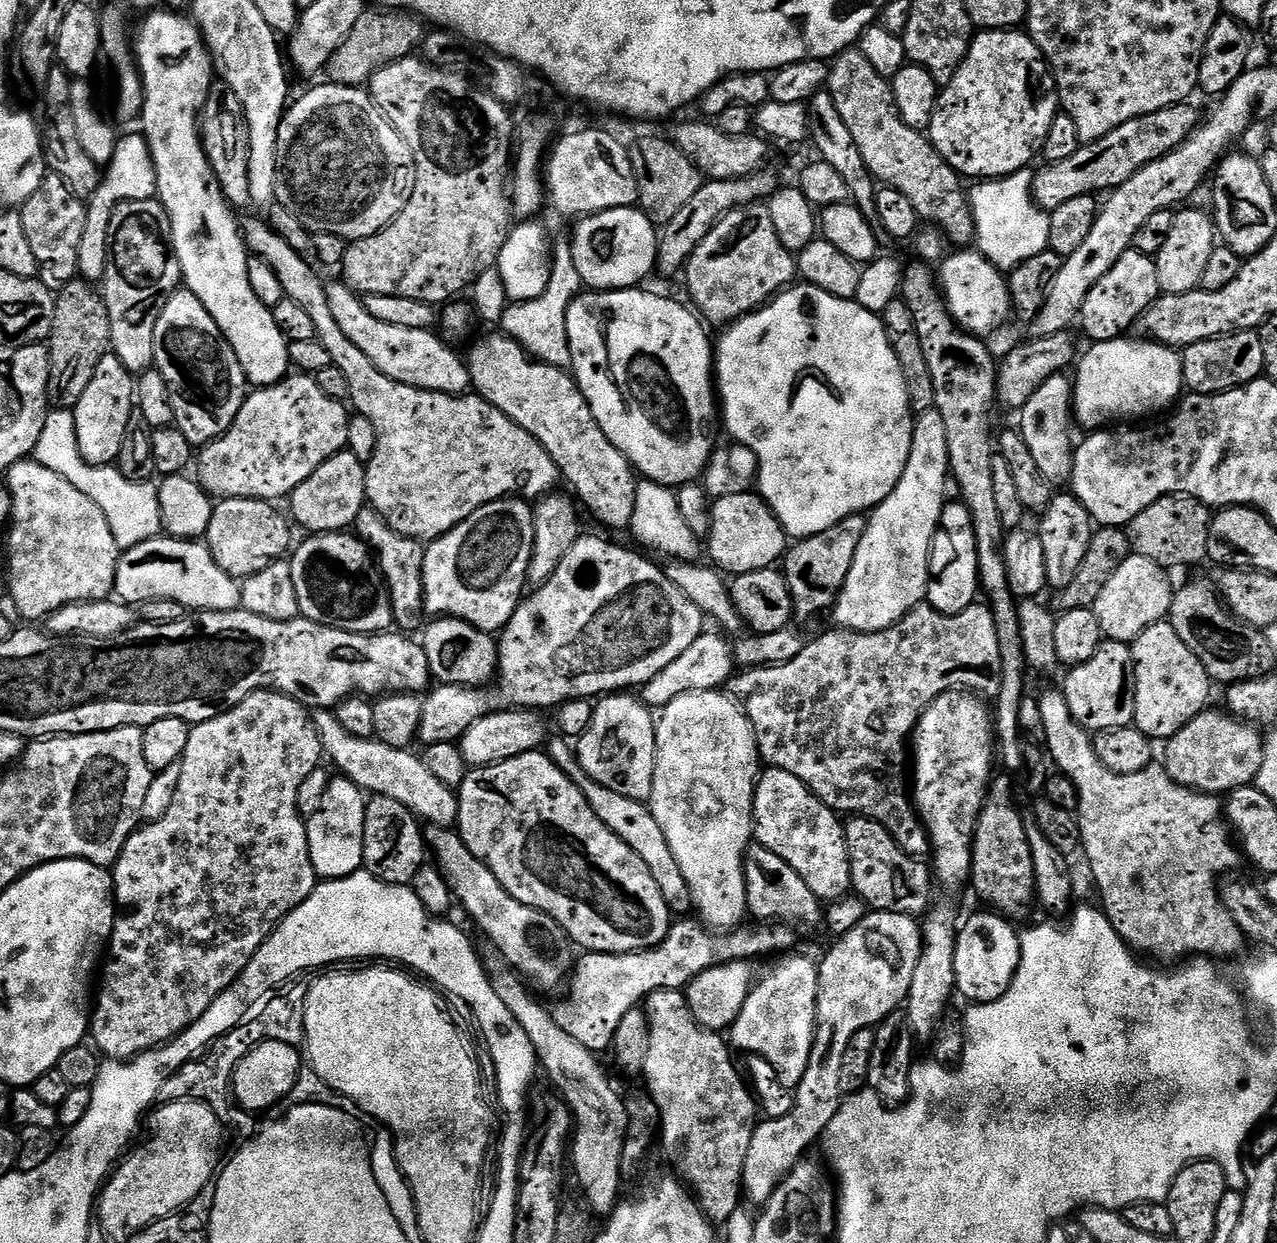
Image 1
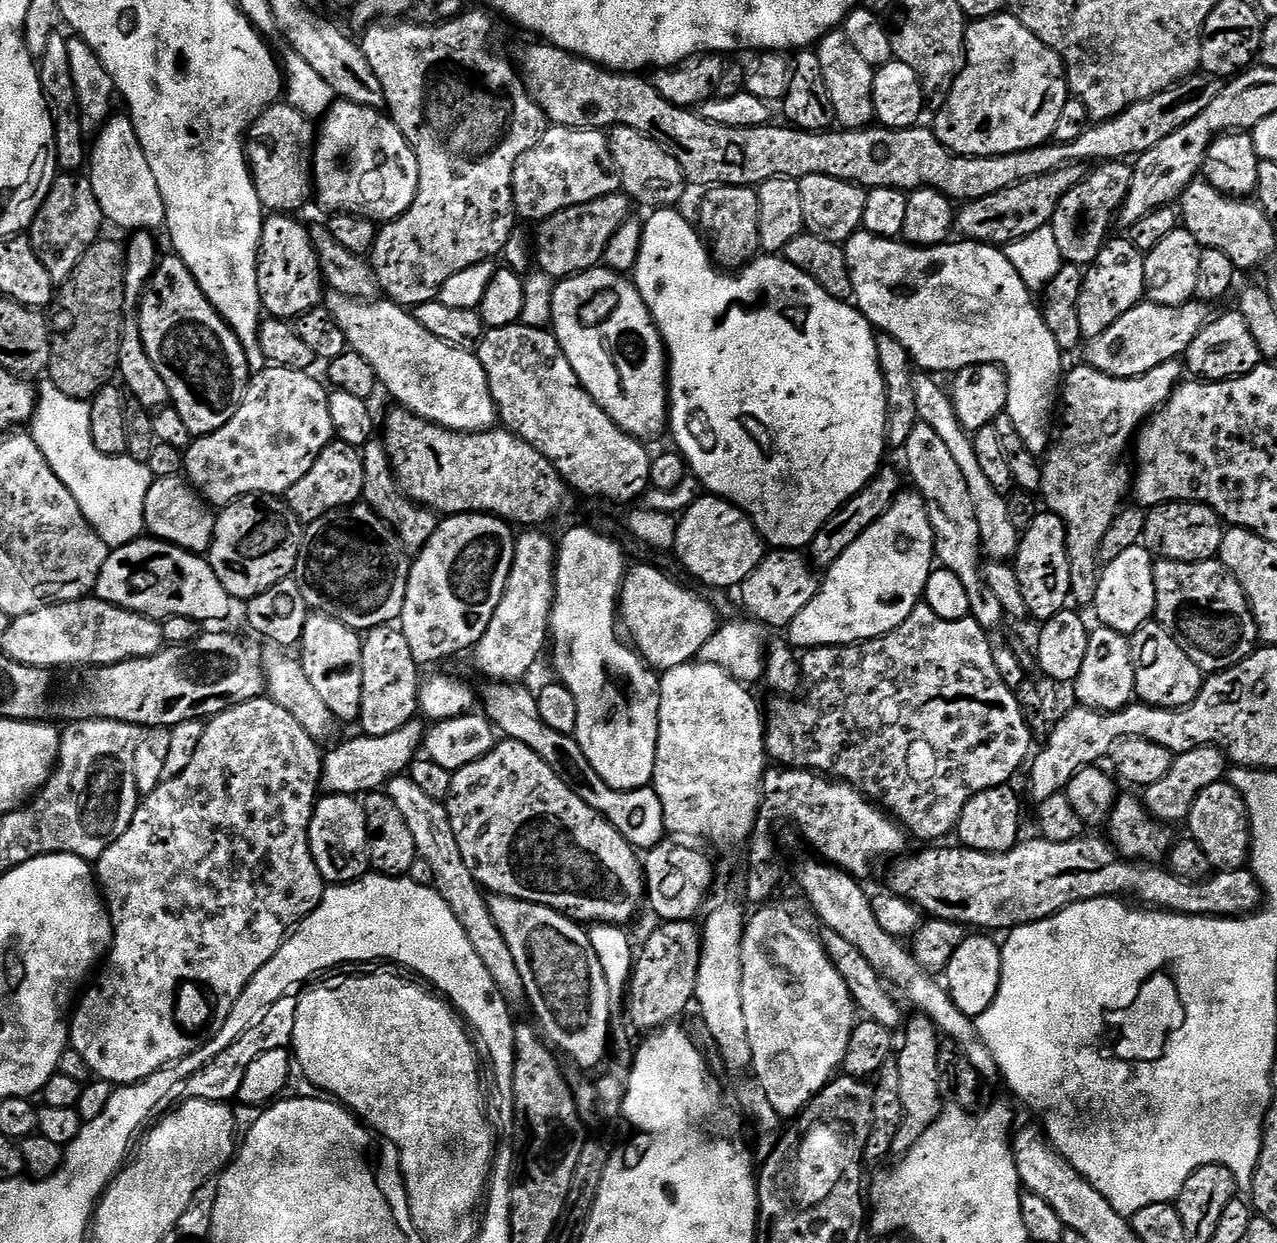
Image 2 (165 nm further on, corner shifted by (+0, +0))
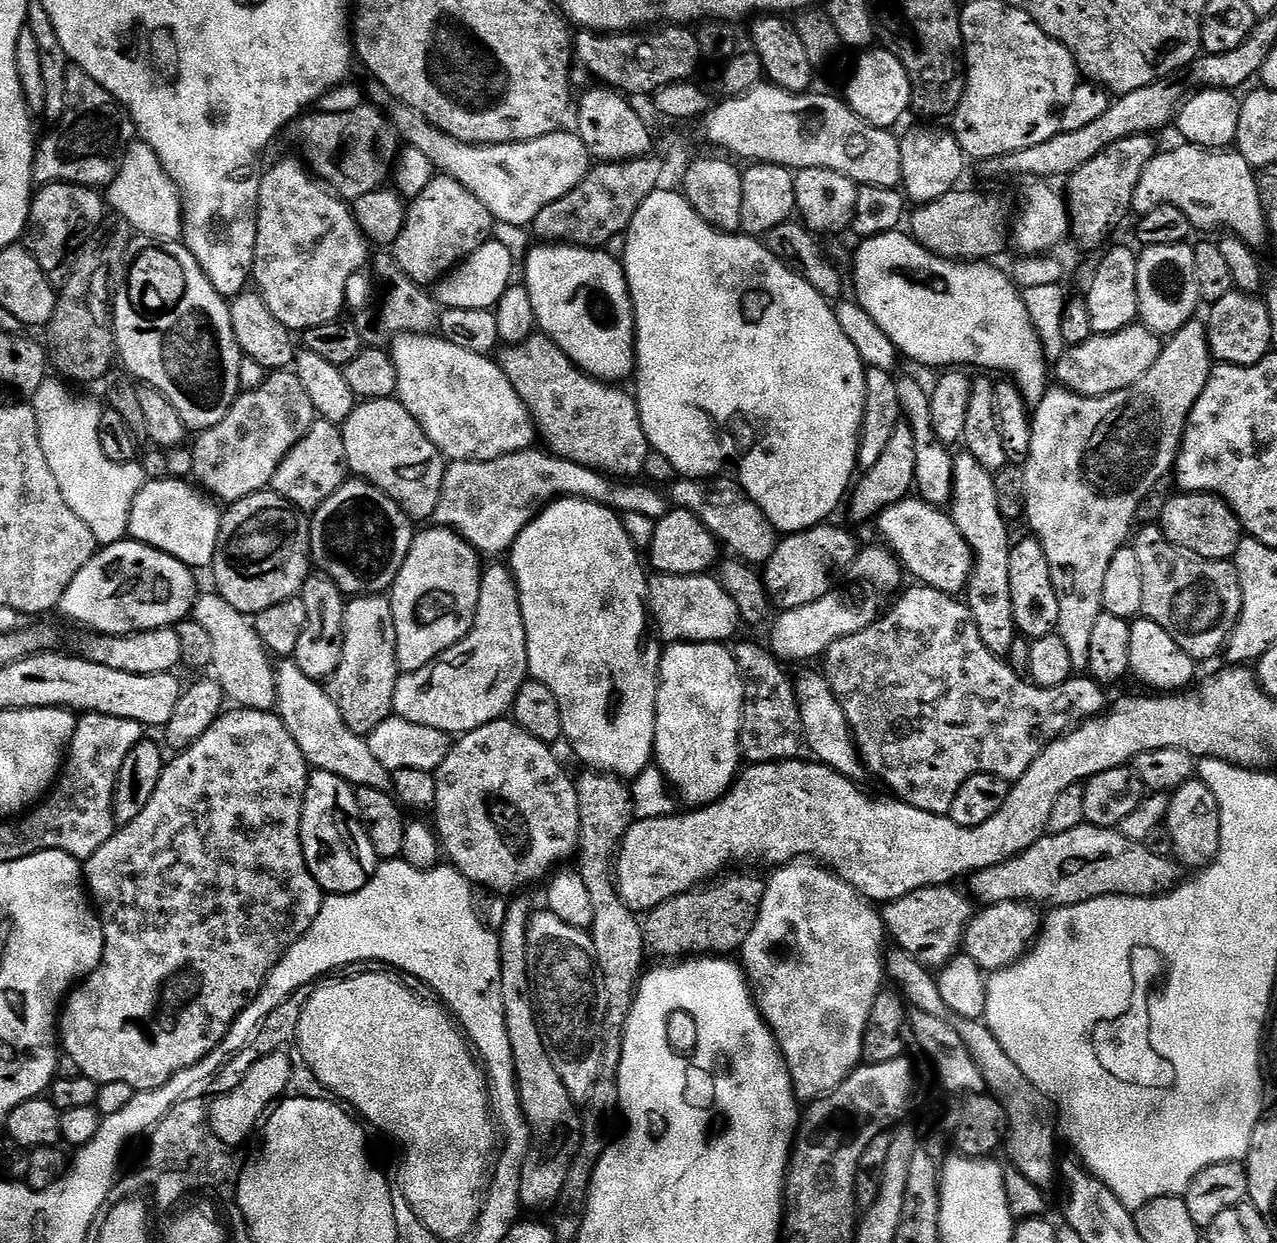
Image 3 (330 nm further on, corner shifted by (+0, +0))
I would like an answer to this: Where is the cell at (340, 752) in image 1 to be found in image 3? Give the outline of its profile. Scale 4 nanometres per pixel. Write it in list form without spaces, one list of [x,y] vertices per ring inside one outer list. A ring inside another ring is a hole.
[[[212,590],[205,596],[204,593],[197,595],[190,616],[210,634],[211,645],[214,646],[211,667],[216,670],[214,679],[222,686],[225,697],[241,708],[269,711],[276,703],[276,673],[273,665],[268,665],[270,656],[258,638],[255,623]]]

